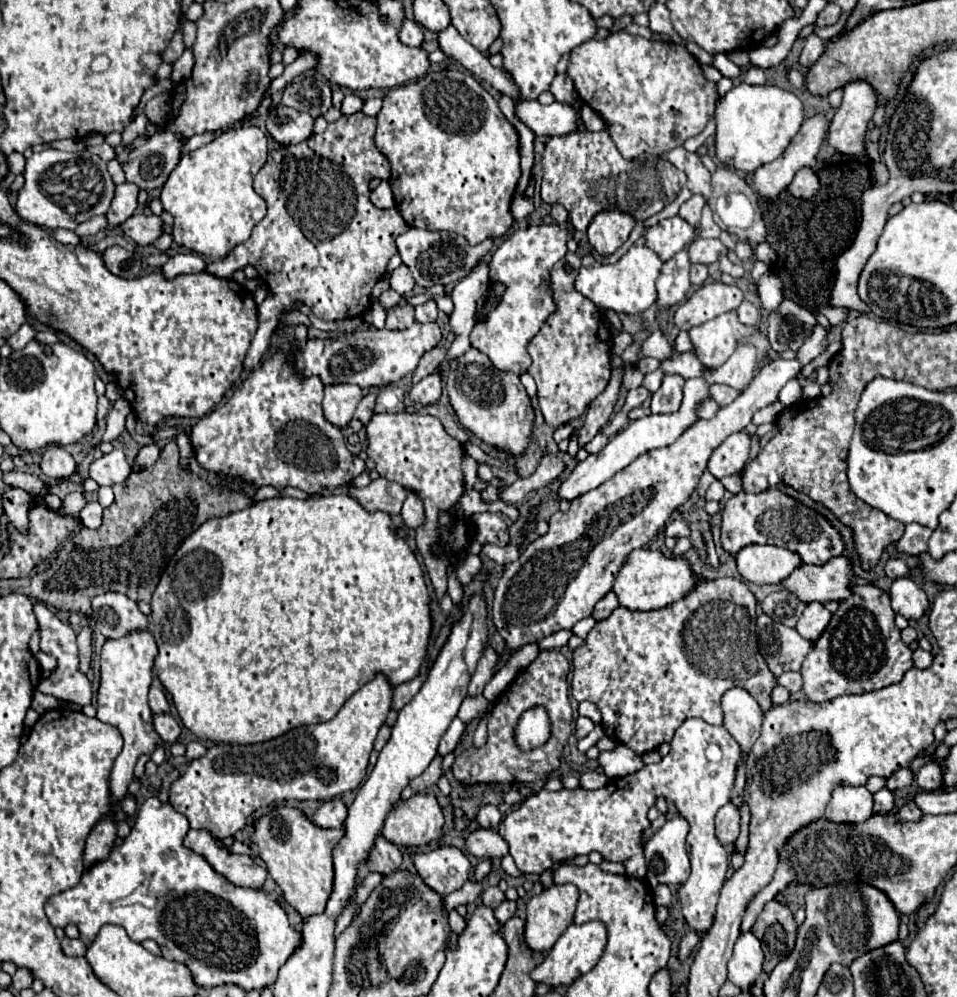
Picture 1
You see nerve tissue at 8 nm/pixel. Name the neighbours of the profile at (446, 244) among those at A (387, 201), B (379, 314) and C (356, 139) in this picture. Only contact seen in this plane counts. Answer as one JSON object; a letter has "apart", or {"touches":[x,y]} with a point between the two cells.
{"A":"apart","B":"apart","C":{"touches":[397,236]}}

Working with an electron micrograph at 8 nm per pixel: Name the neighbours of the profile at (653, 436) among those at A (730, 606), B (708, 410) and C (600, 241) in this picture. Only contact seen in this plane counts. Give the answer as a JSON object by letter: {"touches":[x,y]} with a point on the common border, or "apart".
{"A":"apart","B":{"touches":[698,405]},"C":"apart"}

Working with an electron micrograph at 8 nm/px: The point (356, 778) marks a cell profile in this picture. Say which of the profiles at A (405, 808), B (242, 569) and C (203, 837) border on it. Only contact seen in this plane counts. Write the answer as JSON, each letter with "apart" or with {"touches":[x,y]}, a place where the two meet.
{"A":"apart","B":{"touches":[309,724]},"C":{"touches":[207,831]}}

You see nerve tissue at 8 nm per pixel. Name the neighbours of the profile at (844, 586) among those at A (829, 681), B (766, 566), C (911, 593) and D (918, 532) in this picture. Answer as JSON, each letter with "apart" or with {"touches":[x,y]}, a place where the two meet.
{"A":{"touches":[849,596]},"B":{"touches":[789,574]},"C":"apart","D":"apart"}

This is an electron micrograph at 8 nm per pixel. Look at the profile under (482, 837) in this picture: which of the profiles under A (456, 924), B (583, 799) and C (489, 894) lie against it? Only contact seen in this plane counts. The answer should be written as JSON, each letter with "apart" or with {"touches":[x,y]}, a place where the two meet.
{"A":"apart","B":{"touches":[504,839]},"C":"apart"}

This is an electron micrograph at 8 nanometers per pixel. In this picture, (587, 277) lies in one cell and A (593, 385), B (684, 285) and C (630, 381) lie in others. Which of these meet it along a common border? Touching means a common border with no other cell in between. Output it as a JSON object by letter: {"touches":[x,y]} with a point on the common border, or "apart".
{"A":{"touches":[581,293]},"B":{"touches":[655,282]},"C":"apart"}

